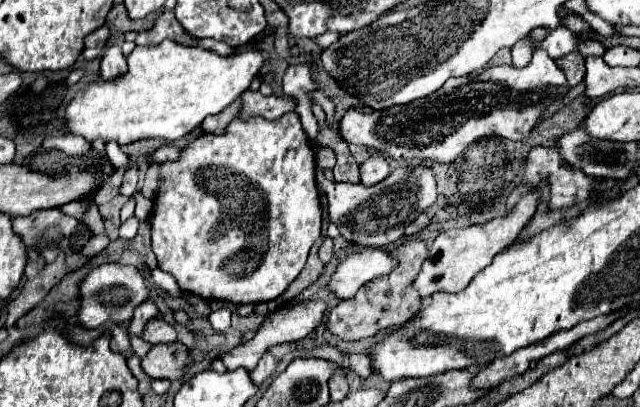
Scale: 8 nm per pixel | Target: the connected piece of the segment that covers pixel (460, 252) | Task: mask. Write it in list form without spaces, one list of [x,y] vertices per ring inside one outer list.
[[[541,189],[531,191],[531,193],[523,195],[517,201],[517,205],[505,215],[497,215],[481,225],[443,231],[433,241],[431,257],[423,263],[423,269],[415,279],[415,287],[417,287],[419,295],[423,297],[423,301],[427,301],[429,295],[433,295],[439,289],[443,289],[443,291],[463,289],[479,271],[483,271],[487,265],[491,265],[493,257],[497,253],[501,253],[505,247],[509,247],[519,237],[519,233],[525,229],[525,225],[533,219],[537,205],[539,205],[539,197],[541,197]]]

